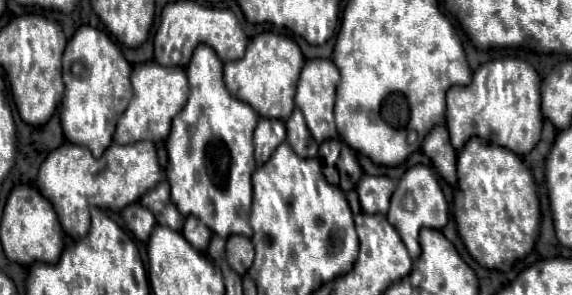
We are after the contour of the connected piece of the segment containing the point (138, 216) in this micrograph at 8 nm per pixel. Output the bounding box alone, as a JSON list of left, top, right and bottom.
[123,203,155,243]

